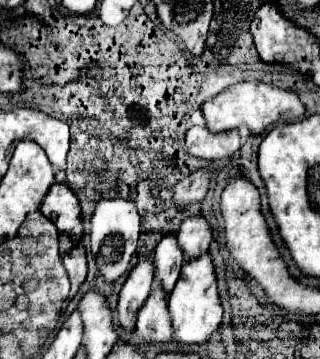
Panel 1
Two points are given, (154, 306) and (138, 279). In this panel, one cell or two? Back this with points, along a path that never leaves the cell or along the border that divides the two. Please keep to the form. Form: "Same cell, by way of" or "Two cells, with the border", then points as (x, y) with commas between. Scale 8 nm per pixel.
Two cells, with the border (133, 333), (137, 313), (143, 307), (143, 303), (151, 294), (154, 286)

